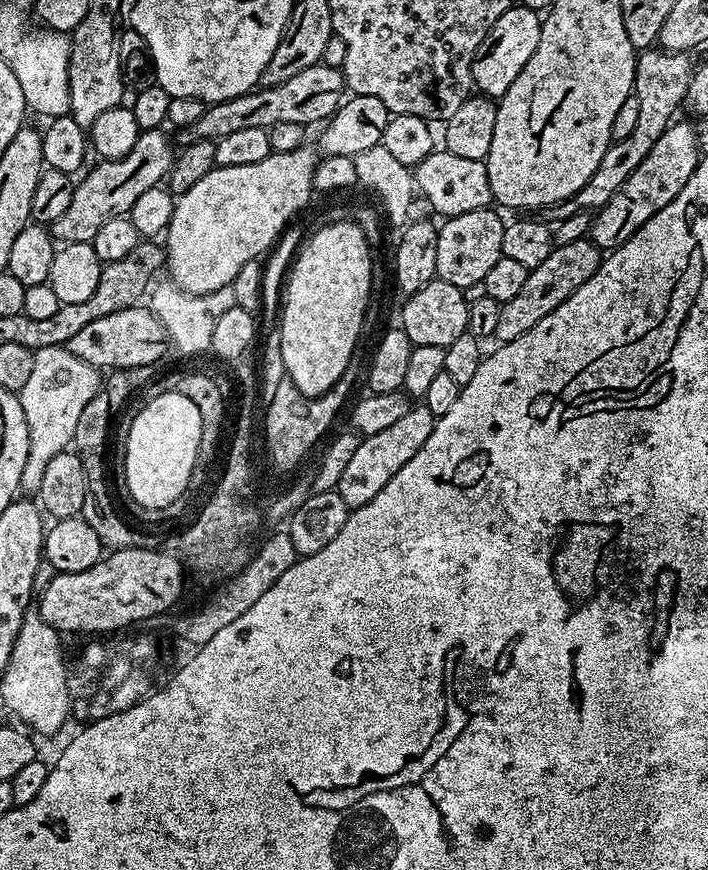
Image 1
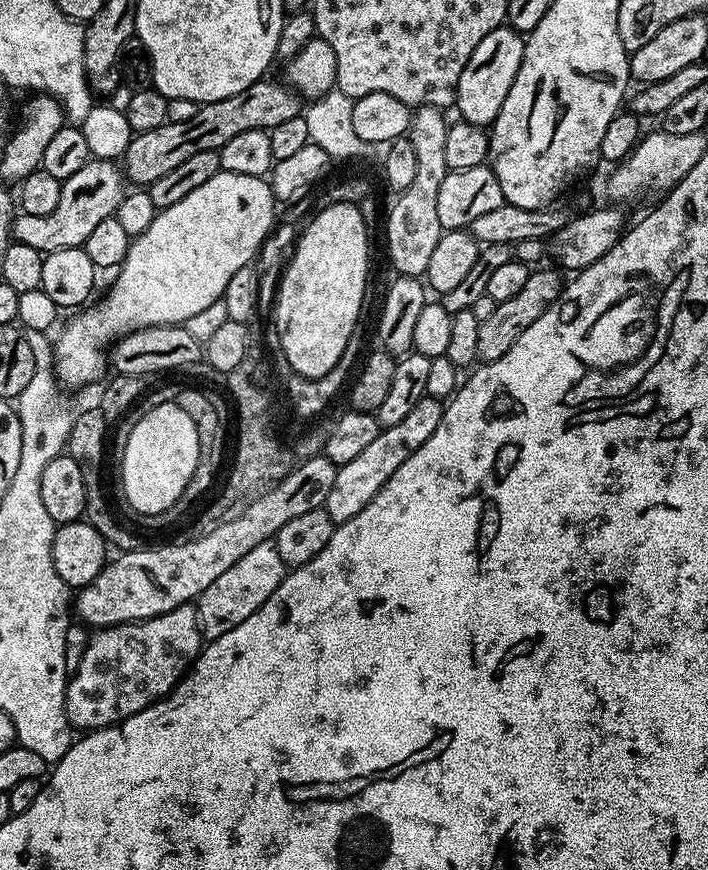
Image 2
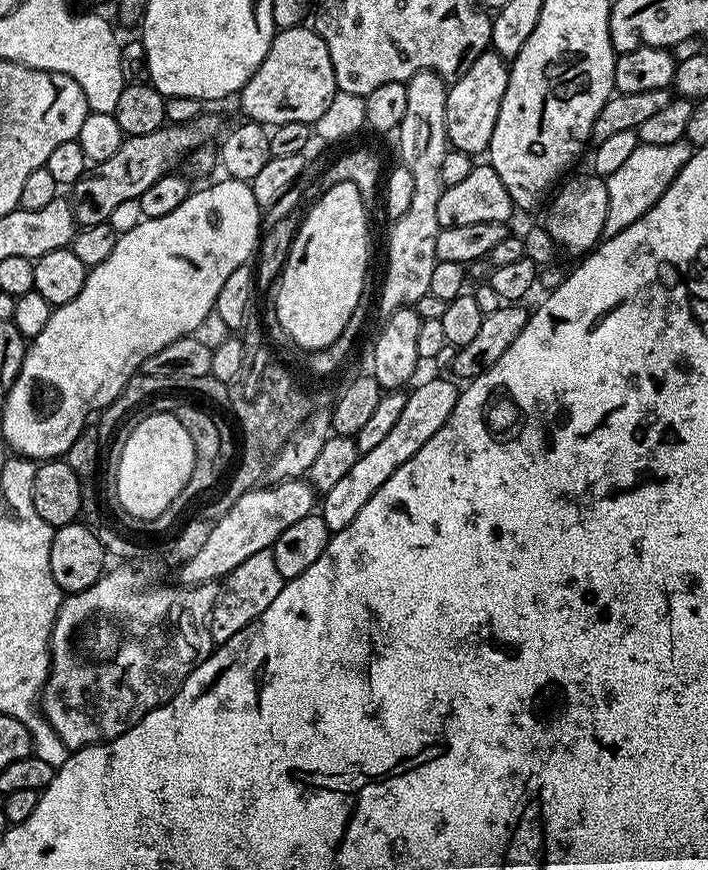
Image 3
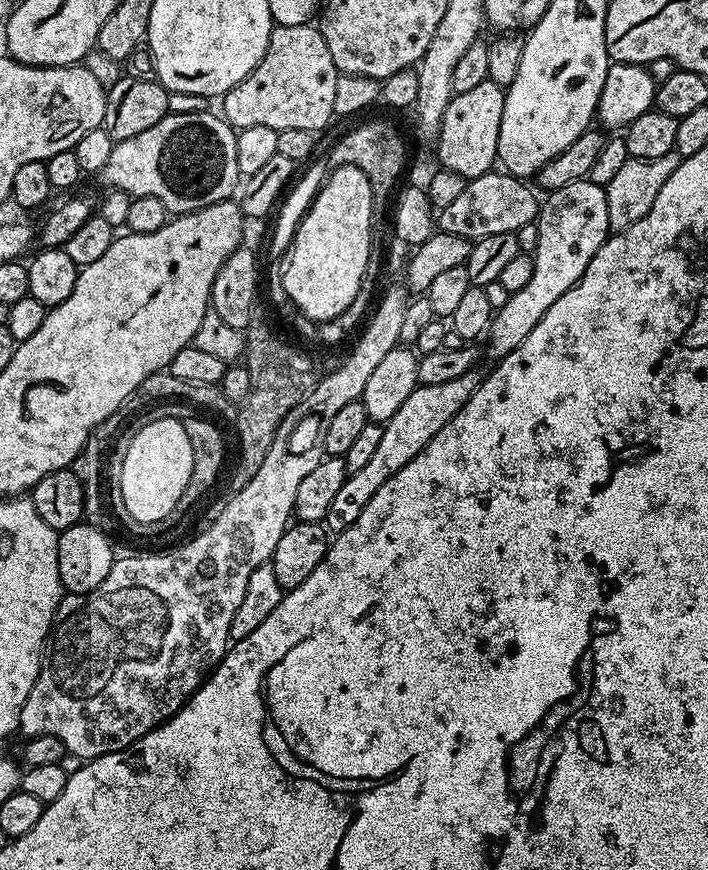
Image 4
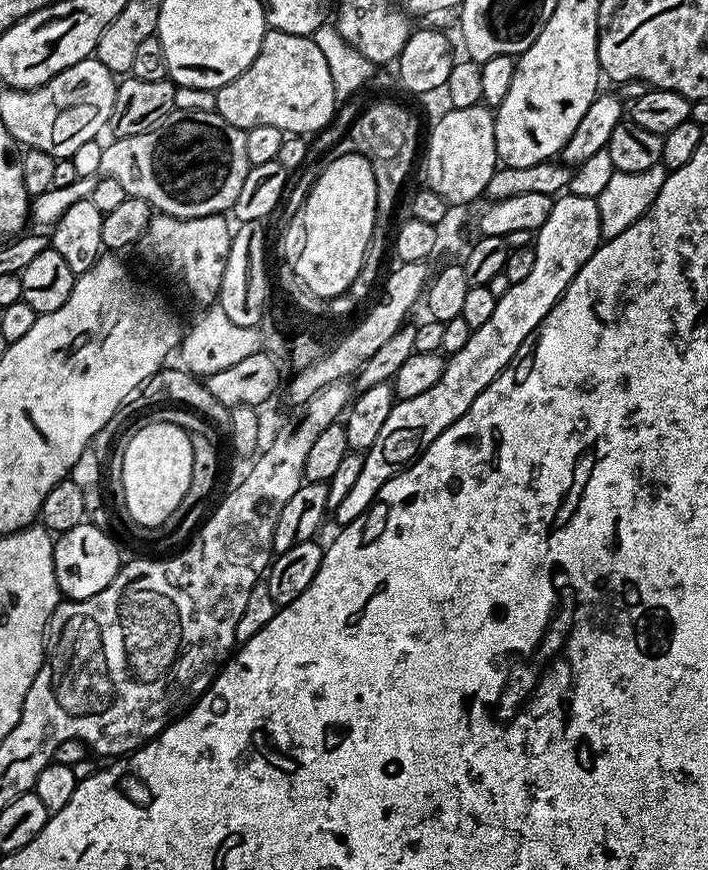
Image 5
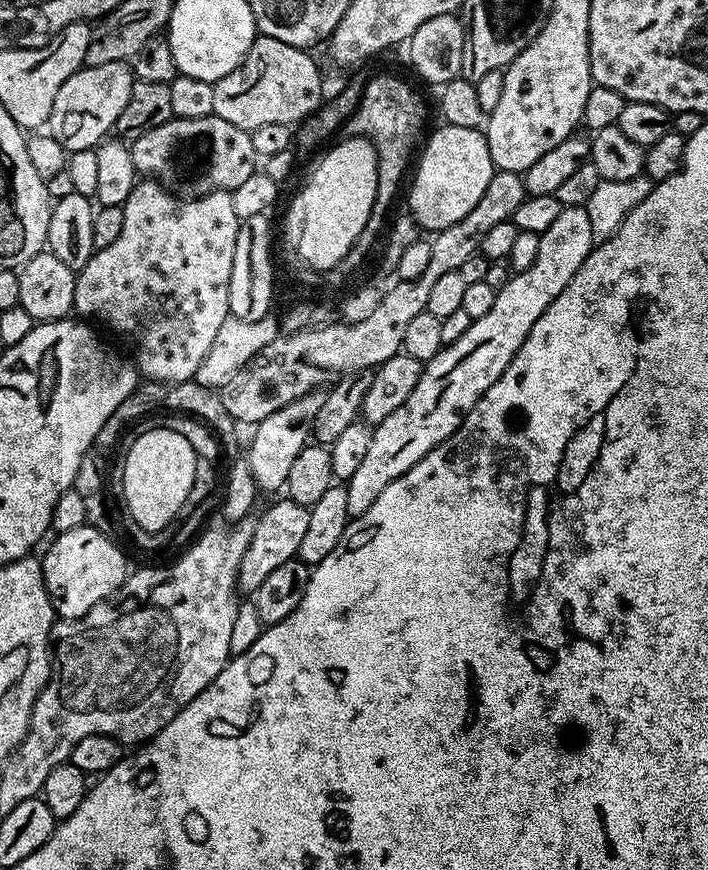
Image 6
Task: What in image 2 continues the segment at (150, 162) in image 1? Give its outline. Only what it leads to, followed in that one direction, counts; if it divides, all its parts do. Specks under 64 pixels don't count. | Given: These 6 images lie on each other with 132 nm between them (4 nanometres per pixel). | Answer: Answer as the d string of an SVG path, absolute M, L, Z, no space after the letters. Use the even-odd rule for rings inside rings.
M89 159L78 174L70 174L62 182L62 198L58 206L45 216L17 215L12 221L12 240L17 244L34 246L42 253L54 250L82 248L87 236L105 220L116 215L116 208L122 202L126 191L126 177L121 165L115 160Z

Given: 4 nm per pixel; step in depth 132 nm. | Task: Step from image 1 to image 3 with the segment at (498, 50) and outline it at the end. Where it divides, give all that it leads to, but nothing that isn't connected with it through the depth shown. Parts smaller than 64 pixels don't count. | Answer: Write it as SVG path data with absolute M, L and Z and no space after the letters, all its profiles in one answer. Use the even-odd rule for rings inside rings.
M491 50L481 51L477 60L459 73L458 79L448 89L446 98L446 126L451 147L469 154L487 153L488 143L498 122L498 110L508 85L509 65Z

